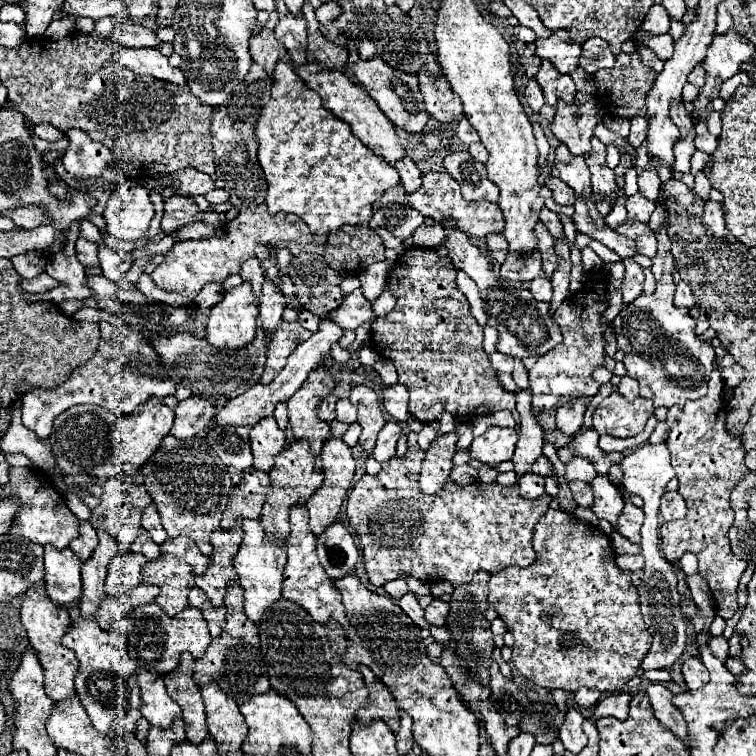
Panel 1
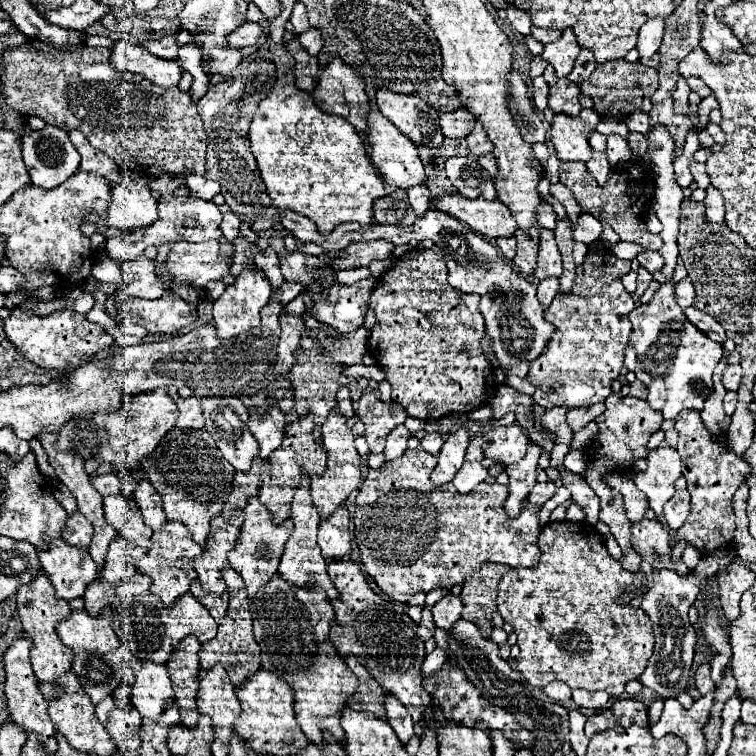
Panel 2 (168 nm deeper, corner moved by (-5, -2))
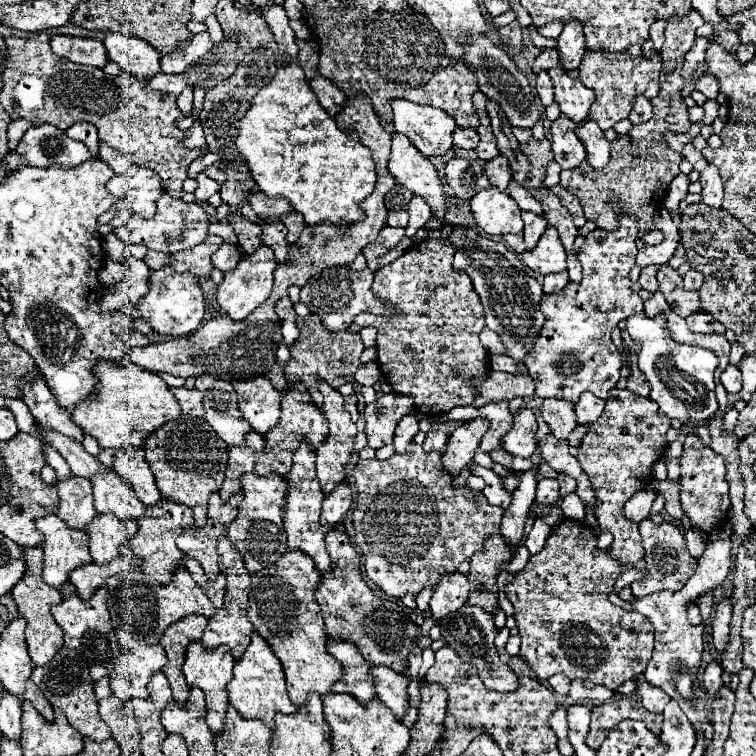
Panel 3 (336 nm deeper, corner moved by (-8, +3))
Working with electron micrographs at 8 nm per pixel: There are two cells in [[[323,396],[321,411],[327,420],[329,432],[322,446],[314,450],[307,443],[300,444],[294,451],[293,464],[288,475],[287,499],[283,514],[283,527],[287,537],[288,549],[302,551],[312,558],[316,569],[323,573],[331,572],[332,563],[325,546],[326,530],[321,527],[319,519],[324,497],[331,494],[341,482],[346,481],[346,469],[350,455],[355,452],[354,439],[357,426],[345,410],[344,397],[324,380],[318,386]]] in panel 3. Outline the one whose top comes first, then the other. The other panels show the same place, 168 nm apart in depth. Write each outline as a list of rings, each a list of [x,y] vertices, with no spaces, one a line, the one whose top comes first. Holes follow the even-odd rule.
[[[324,380],[320,382],[318,388],[323,396],[321,411],[327,420],[329,432],[322,446],[315,450],[315,470],[322,493],[328,496],[341,482],[346,481],[346,469],[350,462],[350,455],[355,452],[354,439],[357,433],[357,426],[354,421],[351,420],[350,414],[345,410],[344,397],[338,390],[332,388],[332,386]]]
[[[307,443],[300,444],[300,447],[294,451],[292,468],[288,475],[283,527],[288,549],[296,549],[296,551],[302,551],[305,555],[310,556],[316,569],[323,574],[331,572],[332,563],[325,546],[326,530],[321,527],[319,522],[325,495],[322,493],[316,475],[315,463],[315,450]]]

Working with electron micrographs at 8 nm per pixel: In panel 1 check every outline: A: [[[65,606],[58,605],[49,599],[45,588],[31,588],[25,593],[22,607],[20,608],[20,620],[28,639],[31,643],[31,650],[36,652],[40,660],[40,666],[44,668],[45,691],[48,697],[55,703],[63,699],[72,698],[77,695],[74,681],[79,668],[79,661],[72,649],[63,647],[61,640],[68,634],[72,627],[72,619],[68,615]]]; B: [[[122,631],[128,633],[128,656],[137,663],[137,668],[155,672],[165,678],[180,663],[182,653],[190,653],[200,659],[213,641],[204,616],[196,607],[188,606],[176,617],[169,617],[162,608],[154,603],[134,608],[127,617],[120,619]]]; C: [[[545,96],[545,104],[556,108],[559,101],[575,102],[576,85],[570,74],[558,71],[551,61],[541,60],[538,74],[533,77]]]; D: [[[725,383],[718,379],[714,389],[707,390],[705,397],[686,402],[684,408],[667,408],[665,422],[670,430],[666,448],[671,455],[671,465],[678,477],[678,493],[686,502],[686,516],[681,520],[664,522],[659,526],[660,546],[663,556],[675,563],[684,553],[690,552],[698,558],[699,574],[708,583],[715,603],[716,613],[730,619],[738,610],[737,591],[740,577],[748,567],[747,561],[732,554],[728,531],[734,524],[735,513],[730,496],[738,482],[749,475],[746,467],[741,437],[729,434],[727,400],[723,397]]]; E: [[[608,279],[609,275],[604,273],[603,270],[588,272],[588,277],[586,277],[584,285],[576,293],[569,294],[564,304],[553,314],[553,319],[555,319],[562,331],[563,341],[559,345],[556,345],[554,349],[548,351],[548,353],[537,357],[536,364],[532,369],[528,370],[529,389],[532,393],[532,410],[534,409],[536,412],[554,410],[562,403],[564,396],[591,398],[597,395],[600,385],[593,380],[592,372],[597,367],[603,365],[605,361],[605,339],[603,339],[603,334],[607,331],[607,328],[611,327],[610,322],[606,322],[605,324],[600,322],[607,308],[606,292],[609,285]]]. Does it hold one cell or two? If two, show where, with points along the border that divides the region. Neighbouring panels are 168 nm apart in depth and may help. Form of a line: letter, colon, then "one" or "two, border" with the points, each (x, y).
A: one
B: one
C: one
D: one
E: one

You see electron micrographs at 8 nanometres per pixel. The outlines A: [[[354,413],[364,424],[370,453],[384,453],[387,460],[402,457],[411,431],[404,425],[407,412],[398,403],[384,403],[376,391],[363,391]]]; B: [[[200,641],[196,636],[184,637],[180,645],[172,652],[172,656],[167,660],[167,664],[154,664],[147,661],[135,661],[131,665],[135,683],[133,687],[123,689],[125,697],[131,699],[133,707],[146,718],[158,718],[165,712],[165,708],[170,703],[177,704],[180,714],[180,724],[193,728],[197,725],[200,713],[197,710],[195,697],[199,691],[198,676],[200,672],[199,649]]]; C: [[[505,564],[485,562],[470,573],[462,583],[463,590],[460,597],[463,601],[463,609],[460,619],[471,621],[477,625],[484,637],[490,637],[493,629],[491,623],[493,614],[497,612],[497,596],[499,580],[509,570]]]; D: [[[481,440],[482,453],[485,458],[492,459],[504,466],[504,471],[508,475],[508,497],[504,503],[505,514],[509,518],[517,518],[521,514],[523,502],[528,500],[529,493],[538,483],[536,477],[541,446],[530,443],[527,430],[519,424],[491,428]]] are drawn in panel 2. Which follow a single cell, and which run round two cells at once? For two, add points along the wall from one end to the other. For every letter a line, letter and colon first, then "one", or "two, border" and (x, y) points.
A: two, border (403, 424), (398, 424), (388, 434), (383, 452)
B: two, border (166, 664), (173, 691), (173, 702)
C: one
D: two, border (531, 443), (526, 448), (521, 460), (504, 466)

